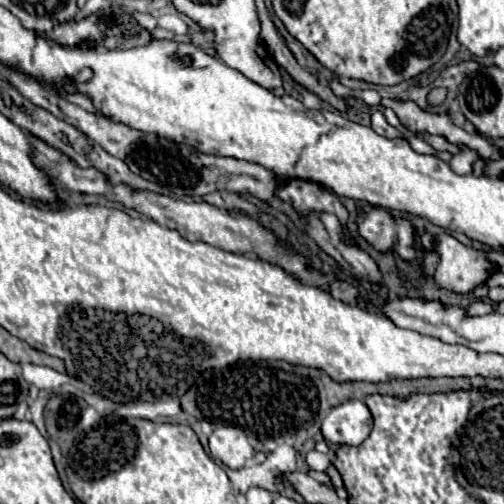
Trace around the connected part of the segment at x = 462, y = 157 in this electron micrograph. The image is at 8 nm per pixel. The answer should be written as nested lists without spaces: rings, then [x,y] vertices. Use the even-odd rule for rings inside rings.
[[[460,146],[460,152],[450,160],[450,168],[456,174],[472,174],[472,164],[478,160],[478,154],[466,146]]]

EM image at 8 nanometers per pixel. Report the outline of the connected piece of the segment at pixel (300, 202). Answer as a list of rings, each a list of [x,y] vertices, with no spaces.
[[[290,180],[276,192],[284,202],[294,204],[294,210],[300,214],[308,214],[310,210],[316,212],[332,212],[338,216],[338,220],[344,226],[346,234],[346,220],[348,220],[348,210],[340,204],[338,196],[332,194],[330,190],[322,188],[316,182],[308,180]]]

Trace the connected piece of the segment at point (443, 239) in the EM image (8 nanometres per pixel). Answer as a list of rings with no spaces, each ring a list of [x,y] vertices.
[[[445,232],[436,234],[435,240],[434,250],[440,254],[440,264],[433,279],[440,288],[470,294],[492,276],[492,262],[484,250],[464,246]]]

